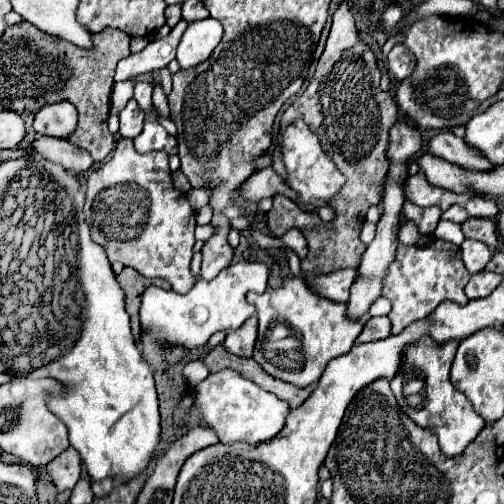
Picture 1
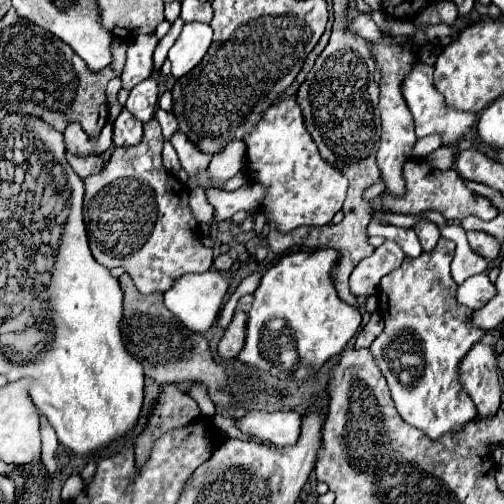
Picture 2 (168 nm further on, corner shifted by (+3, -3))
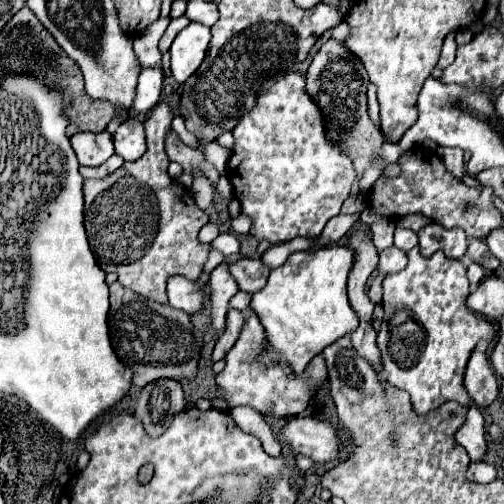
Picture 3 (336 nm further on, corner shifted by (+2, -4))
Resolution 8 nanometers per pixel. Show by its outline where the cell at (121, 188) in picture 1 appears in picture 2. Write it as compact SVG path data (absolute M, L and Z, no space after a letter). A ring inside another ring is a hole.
M156 119L144 123L144 137L136 147L114 149L108 165L104 171L86 177L84 187L84 223L88 231L88 241L92 255L104 267L124 267L126 273L132 277L136 289L142 295L150 293L164 293L172 283L184 273L204 273L212 267L214 255L212 249L204 245L200 239L198 223L194 219L192 225L192 211L188 205L188 187L178 181L174 175L168 175L162 165L162 145L164 137Z

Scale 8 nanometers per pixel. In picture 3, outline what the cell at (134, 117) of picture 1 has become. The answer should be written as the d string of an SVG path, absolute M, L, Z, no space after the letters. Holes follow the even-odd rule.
M127 118L113 134L113 144L115 144L115 152L123 156L123 160L133 162L141 158L145 154L143 122L139 122L137 118Z

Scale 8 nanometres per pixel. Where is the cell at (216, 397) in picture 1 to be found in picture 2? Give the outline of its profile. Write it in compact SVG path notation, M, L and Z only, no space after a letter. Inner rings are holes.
M250 411L246 417L238 419L236 425L250 435L274 443L276 447L294 445L300 437L302 417L296 411Z

